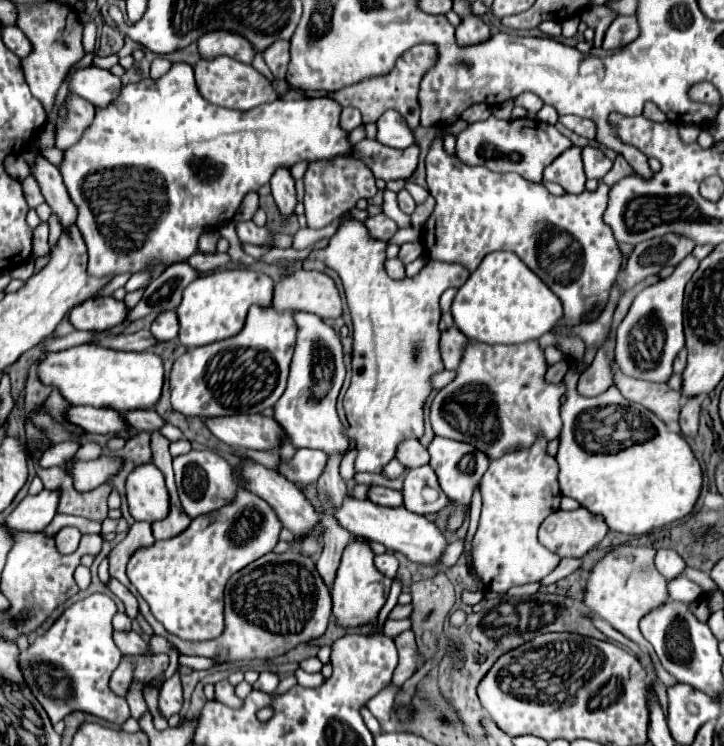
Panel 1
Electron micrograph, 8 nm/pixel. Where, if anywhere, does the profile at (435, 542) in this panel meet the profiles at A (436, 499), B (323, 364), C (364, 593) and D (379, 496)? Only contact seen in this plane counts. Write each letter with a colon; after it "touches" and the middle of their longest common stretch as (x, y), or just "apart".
A: touches (412, 511)
B: touches (336, 520)
C: touches (362, 536)
D: touches (384, 505)

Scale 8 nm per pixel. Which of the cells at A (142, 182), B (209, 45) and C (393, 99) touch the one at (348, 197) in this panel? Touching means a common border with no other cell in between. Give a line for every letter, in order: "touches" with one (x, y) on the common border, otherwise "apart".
A: touches (332, 158)
B: apart
C: apart

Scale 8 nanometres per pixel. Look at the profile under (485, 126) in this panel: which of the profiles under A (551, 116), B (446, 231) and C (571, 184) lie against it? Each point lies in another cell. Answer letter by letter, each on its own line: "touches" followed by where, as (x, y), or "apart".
A: touches (544, 123)
B: touches (497, 171)
C: touches (553, 160)

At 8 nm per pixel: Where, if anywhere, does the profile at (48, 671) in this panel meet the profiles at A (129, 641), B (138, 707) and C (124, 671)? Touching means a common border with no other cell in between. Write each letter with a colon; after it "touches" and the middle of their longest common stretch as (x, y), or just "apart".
A: touches (115, 643)
B: touches (127, 705)
C: touches (109, 680)

